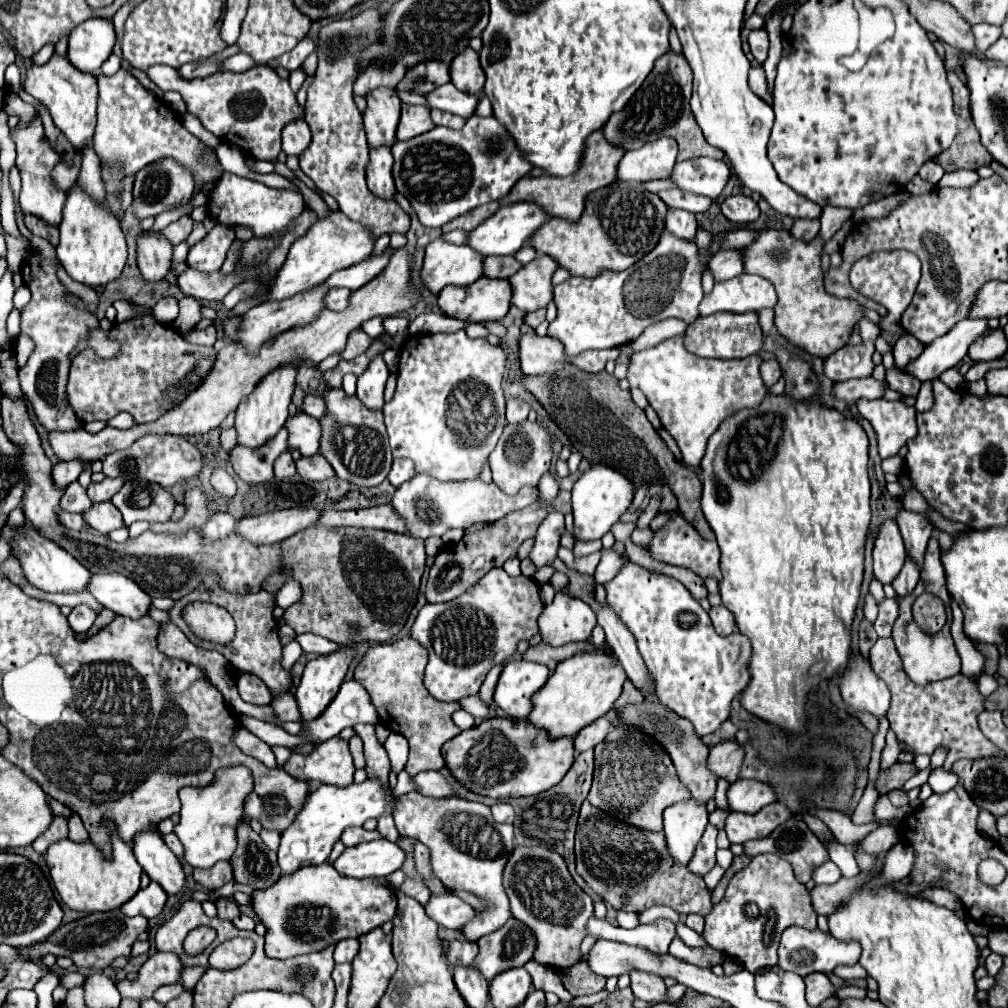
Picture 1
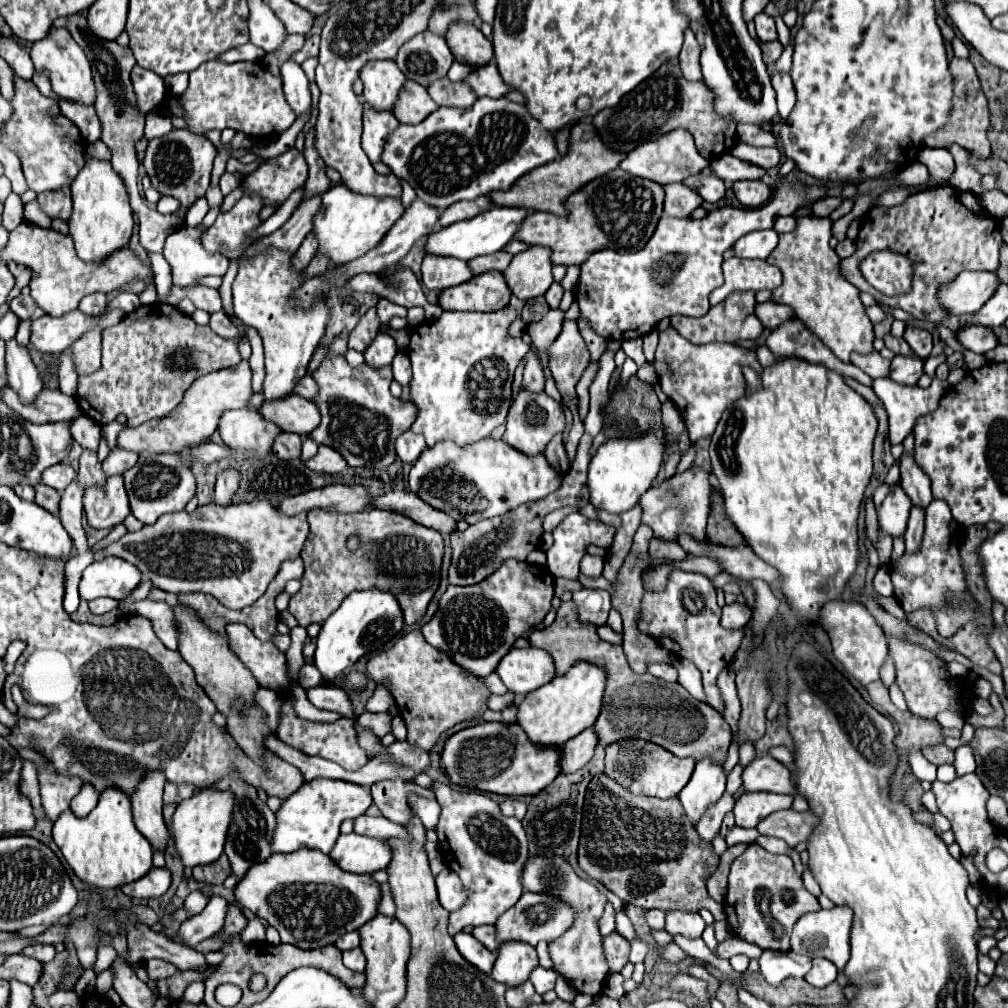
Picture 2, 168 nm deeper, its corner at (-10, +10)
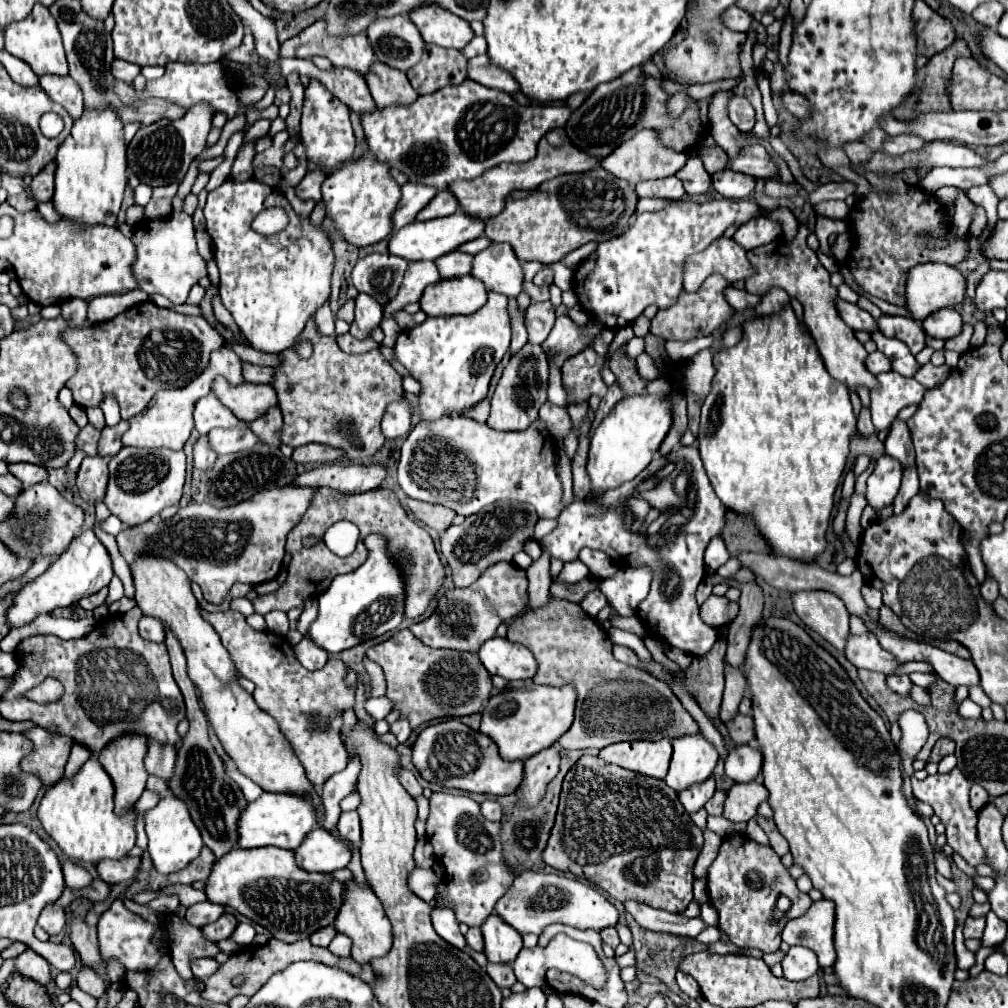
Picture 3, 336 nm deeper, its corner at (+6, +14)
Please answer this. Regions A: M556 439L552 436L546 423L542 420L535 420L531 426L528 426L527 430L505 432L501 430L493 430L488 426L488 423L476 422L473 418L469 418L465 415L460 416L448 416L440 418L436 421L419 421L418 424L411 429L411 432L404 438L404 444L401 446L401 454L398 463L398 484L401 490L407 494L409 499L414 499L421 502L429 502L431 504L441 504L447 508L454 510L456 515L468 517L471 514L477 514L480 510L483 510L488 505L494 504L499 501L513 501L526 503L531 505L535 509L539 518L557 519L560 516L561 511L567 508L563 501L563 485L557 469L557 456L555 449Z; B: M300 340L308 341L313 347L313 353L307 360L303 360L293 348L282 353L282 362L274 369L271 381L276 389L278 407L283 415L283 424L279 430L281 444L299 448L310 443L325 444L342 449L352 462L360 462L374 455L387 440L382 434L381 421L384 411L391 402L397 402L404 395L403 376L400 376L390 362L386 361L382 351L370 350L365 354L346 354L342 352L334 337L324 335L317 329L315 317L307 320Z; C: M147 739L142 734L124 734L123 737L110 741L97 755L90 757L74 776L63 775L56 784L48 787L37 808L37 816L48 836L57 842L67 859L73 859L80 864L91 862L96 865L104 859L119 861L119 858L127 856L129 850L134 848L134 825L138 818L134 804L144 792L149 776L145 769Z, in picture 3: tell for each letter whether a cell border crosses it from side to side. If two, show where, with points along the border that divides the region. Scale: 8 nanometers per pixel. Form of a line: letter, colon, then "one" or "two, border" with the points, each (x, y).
A: one
B: one
C: two, border (97, 755), (100, 765), (113, 785), (114, 809), (123, 815), (133, 806)

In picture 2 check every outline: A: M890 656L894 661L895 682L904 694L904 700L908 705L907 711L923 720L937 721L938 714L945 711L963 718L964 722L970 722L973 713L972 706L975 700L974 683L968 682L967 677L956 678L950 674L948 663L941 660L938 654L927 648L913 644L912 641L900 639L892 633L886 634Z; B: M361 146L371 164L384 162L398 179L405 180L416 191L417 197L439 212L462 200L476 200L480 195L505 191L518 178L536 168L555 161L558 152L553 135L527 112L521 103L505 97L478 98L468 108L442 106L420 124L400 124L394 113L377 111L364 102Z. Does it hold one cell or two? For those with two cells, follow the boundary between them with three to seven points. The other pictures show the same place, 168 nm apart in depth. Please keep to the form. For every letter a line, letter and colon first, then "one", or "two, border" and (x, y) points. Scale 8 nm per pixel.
A: one
B: two, border (400, 124), (386, 138), (380, 155), (381, 160)

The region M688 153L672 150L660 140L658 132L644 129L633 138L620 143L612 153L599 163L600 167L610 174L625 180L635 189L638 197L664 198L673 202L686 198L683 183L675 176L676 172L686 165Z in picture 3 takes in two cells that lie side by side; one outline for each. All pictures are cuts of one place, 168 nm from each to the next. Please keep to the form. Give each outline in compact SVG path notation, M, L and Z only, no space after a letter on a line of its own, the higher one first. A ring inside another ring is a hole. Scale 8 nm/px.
M644 129L636 133L633 138L620 143L612 153L599 163L600 167L607 170L610 174L625 180L628 185L635 188L643 180L662 179L673 176L686 165L689 158L688 153L672 150L665 146L660 140L658 132Z
M667 176L662 179L643 180L635 186L638 197L664 198L673 202L686 198L683 183L677 176Z

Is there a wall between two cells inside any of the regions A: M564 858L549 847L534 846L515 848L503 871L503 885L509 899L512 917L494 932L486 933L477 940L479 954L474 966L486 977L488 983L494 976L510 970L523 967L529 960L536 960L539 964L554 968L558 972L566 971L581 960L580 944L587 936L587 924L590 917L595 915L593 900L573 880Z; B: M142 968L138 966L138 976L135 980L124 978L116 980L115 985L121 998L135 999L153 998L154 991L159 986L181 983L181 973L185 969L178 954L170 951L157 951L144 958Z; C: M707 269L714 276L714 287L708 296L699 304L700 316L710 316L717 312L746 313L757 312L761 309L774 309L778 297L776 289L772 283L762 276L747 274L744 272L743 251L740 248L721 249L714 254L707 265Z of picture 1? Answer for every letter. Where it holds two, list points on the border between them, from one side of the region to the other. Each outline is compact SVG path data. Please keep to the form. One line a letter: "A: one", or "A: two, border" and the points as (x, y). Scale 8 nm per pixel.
A: two, border (512, 917), (519, 919), (533, 931), (536, 938), (533, 958)
B: one
C: two, border (744, 272), (727, 279), (715, 281)

